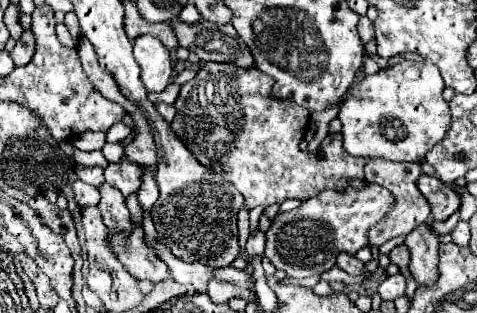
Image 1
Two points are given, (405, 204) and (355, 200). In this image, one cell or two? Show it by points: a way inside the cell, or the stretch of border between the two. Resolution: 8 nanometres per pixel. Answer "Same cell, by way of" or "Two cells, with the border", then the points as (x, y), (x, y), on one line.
Two cells, with the border (367, 184), (381, 185), (388, 189), (395, 197), (395, 205), (392, 212), (388, 213), (388, 216), (377, 225), (369, 228), (365, 234), (369, 241)

